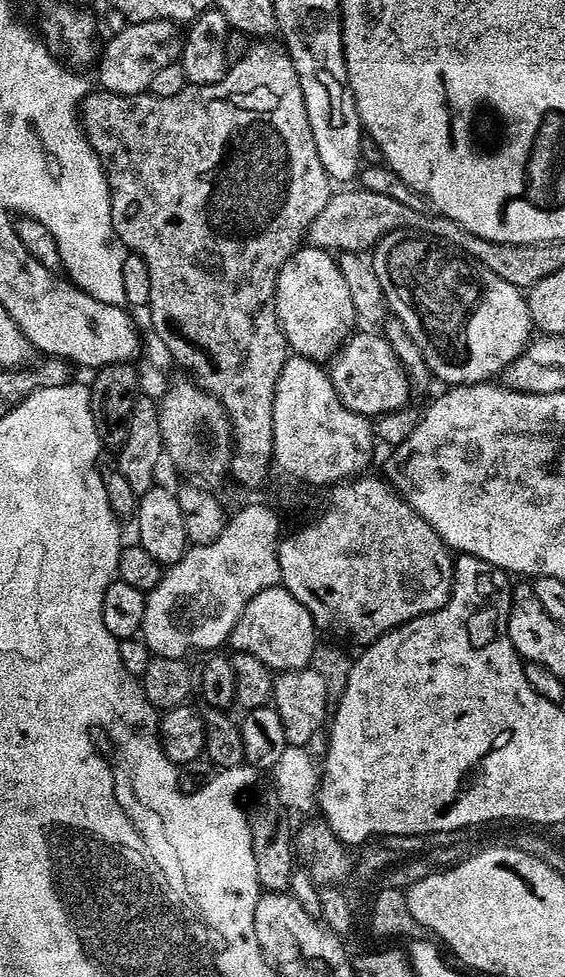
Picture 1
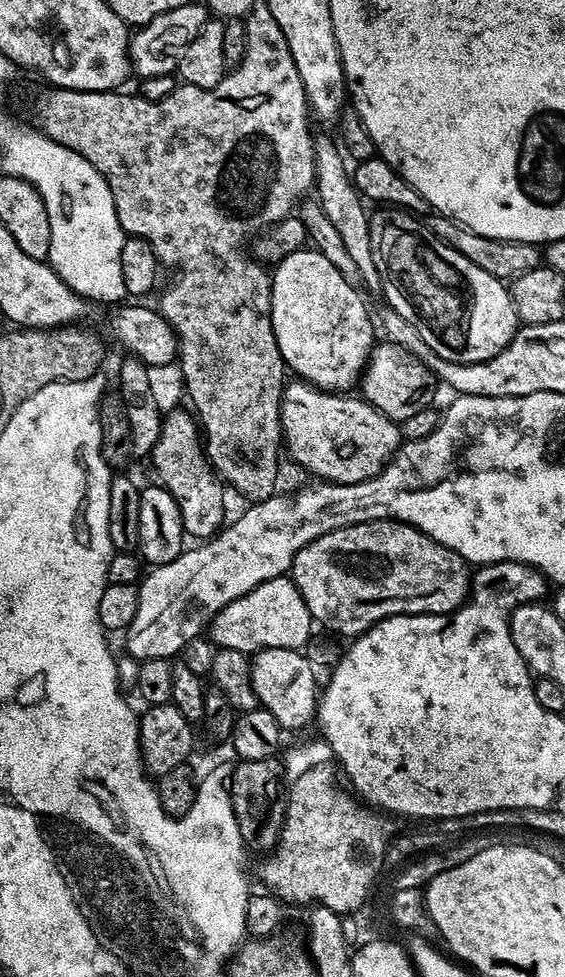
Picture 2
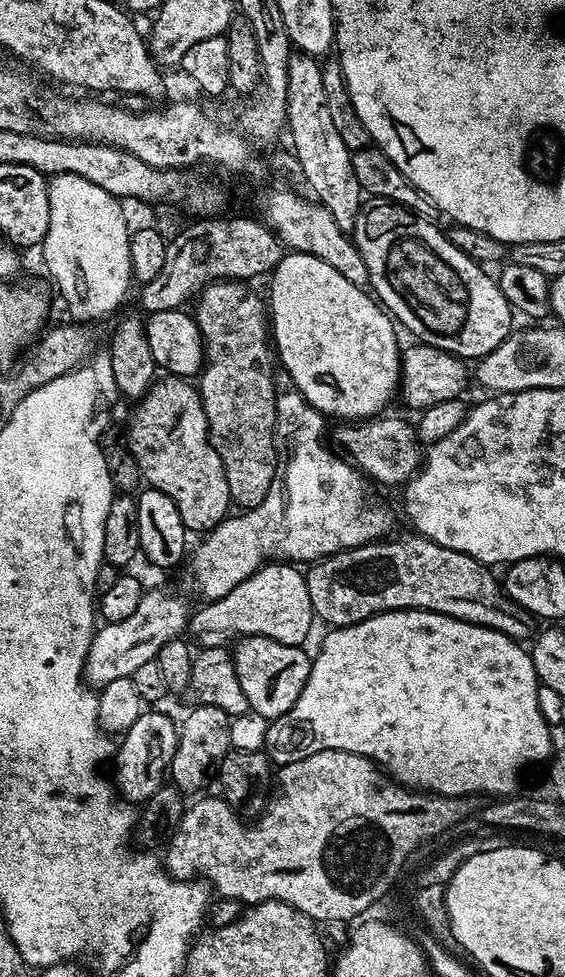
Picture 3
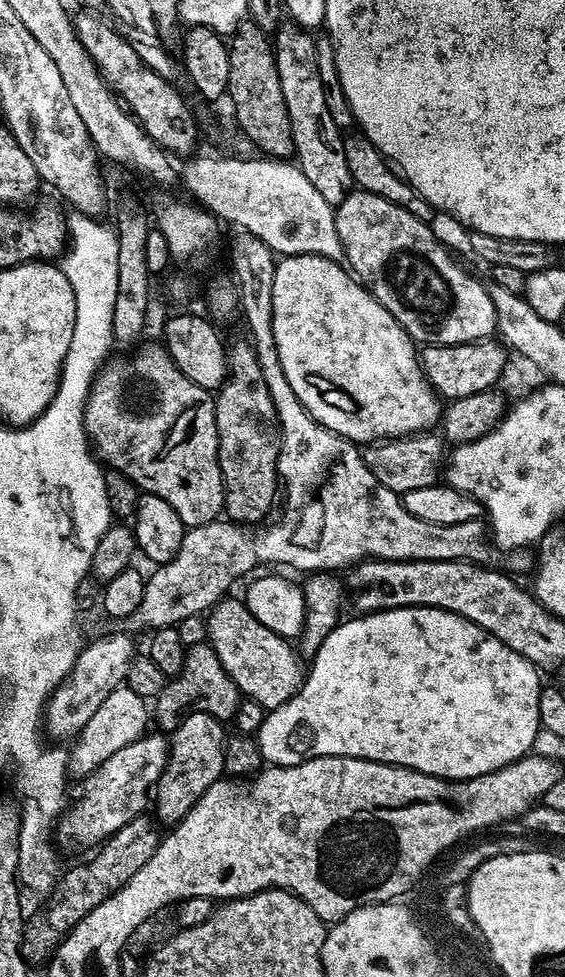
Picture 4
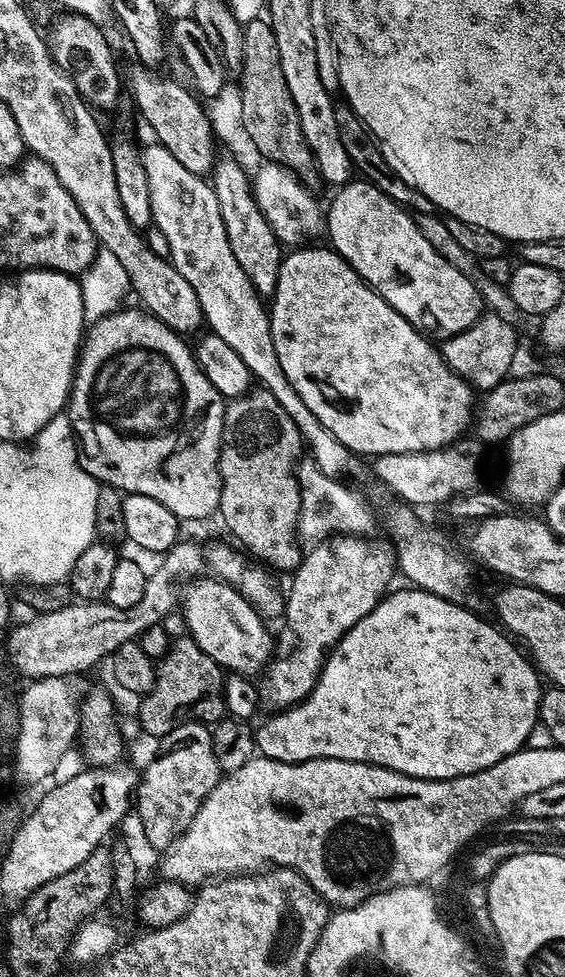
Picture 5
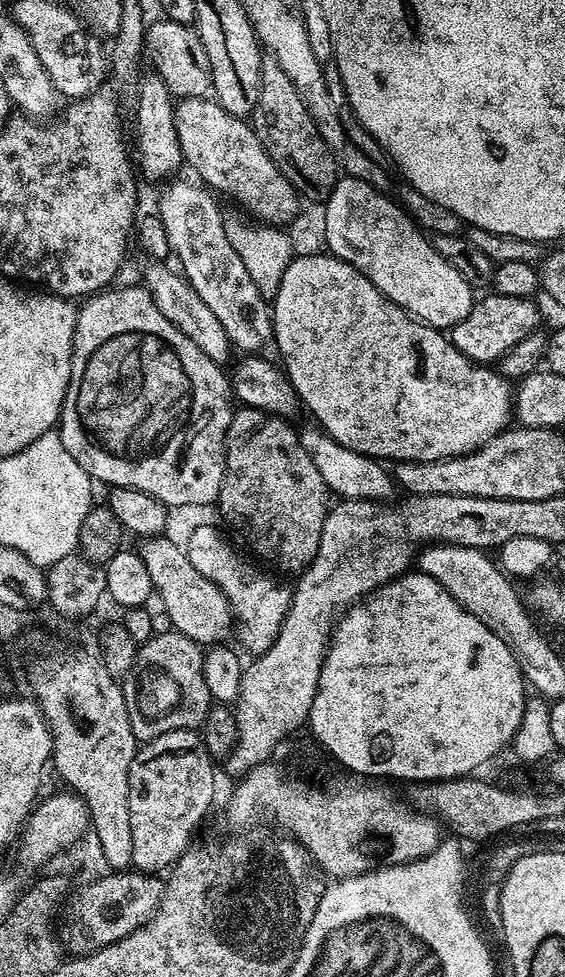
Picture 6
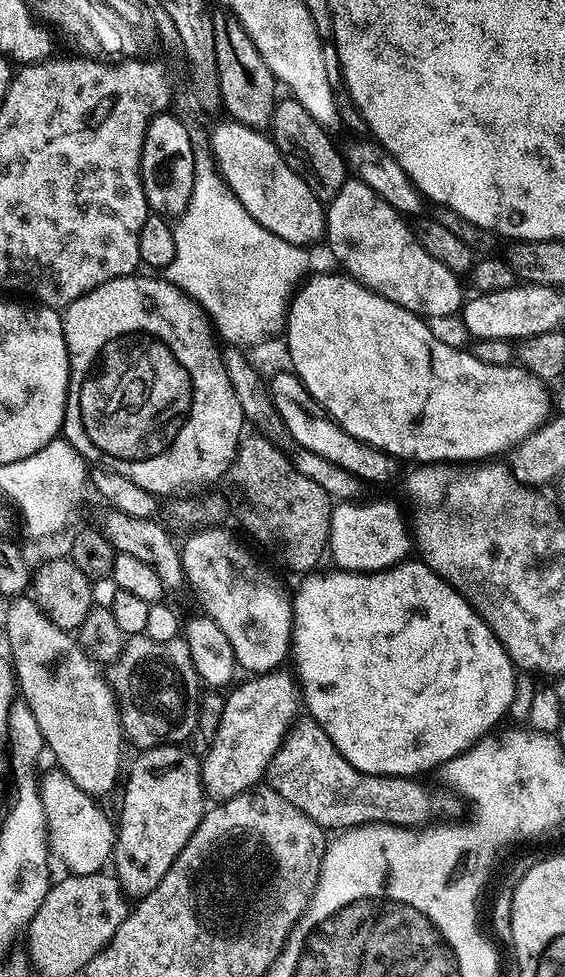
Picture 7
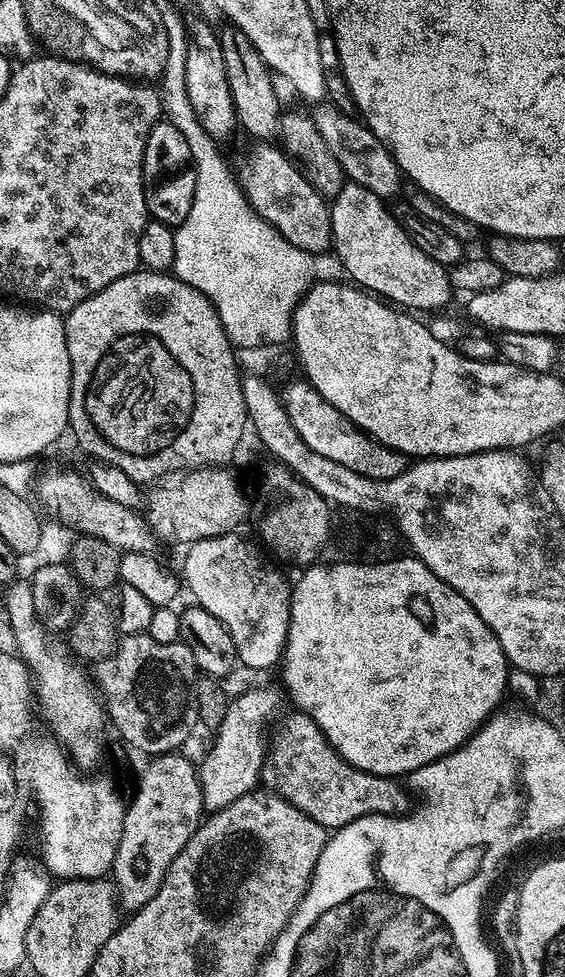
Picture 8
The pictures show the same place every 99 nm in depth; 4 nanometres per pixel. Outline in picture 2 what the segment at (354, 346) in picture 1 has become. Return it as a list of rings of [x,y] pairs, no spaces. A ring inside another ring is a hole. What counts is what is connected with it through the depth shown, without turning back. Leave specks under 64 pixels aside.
[[[395,342],[387,343],[377,343],[373,347],[368,364],[365,365],[364,373],[358,381],[358,392],[367,404],[386,414],[386,418],[402,422],[410,418],[410,414],[418,414],[418,410],[433,403],[434,377],[431,370],[418,357],[410,354],[410,350]]]

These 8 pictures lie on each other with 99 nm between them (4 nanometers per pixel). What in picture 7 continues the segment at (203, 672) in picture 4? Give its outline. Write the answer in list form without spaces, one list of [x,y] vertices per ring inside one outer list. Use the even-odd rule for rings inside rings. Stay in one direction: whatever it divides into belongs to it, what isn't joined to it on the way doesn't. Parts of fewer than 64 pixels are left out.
[[[143,634],[127,637],[122,654],[107,669],[106,677],[119,704],[121,726],[129,745],[137,744],[140,750],[157,748],[169,741],[187,741],[184,739],[196,732],[202,685],[194,670],[188,644],[182,638],[156,642]]]

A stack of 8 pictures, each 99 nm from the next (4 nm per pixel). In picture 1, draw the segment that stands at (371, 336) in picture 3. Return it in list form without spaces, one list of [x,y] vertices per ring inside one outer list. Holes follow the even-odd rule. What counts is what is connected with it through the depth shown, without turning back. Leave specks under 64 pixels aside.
[[[297,248],[282,266],[274,291],[278,322],[289,349],[308,360],[331,361],[353,331],[352,323],[357,323],[358,320],[350,298],[350,289],[339,269],[337,257],[322,248]]]

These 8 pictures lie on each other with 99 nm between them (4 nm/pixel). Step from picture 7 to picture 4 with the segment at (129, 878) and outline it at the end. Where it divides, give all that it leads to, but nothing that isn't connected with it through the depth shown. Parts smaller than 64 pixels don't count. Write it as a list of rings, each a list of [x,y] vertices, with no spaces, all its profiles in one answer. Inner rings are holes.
[[[195,712],[185,716],[176,727],[176,731],[171,733],[168,761],[154,789],[154,808],[156,804],[157,812],[155,815],[157,817],[160,815],[168,826],[177,824],[198,802],[198,798],[202,798],[202,794],[206,794],[206,790],[210,790],[210,786],[214,786],[214,782],[224,776],[224,741],[226,739],[224,728],[225,725],[218,718],[205,712]]]

